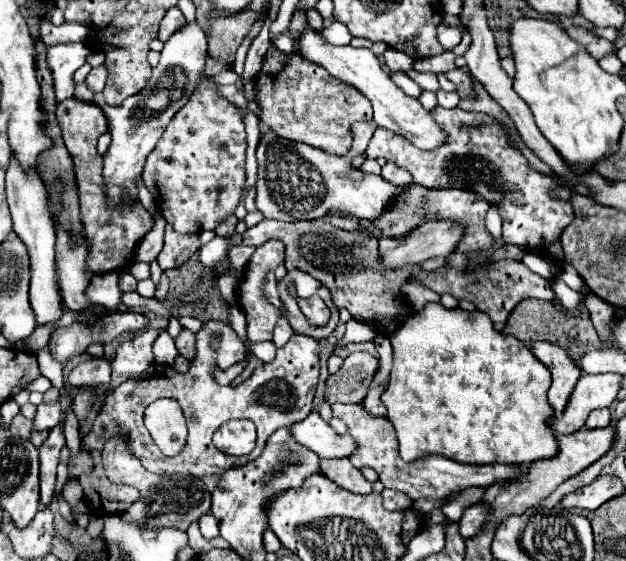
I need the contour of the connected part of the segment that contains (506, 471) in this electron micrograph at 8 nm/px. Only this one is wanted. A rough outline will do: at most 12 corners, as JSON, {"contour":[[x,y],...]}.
{"contour":[[360,405],[332,413],[358,441],[356,469],[414,501],[512,483],[526,465],[464,465],[440,455],[406,463],[388,419]]}

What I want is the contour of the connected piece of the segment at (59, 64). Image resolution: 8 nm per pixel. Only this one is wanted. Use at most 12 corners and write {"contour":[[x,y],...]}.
{"contour":[[90,43],[46,49],[58,101],[74,95],[74,71],[92,53]]}

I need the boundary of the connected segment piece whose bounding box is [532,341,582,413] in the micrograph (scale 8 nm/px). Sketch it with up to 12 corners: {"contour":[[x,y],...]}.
{"contour":[[554,343],[532,351],[552,373],[550,405],[562,413],[582,373]]}

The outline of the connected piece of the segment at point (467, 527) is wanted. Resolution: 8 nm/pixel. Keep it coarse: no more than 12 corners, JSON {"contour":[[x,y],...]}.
{"contour":[[486,505],[468,507],[462,515],[462,539],[470,539],[486,523]]}

